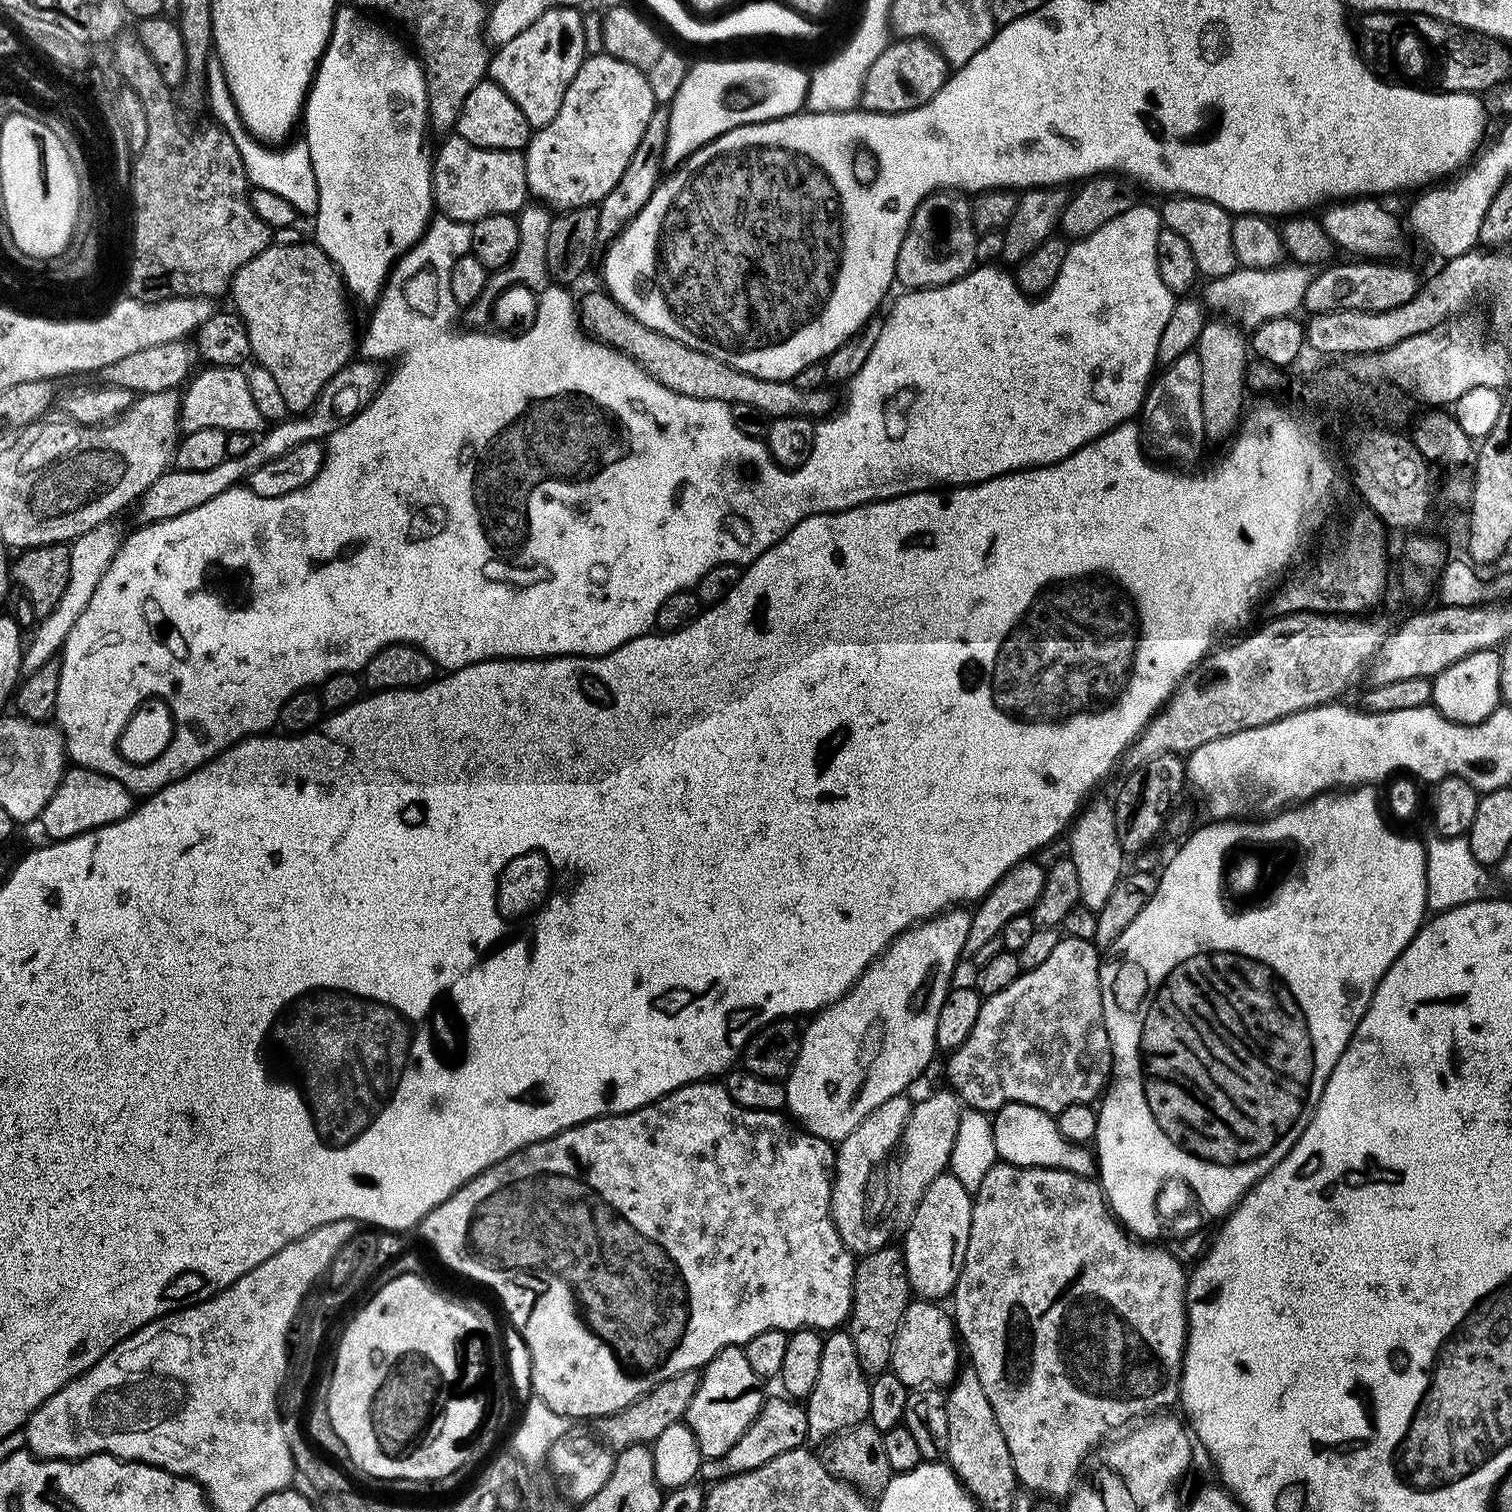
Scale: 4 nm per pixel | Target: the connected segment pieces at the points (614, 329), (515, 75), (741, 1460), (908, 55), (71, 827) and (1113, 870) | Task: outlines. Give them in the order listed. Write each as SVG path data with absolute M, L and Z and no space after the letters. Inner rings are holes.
M605 291L588 292L578 302L580 325L593 339L618 349L640 364L652 377L668 389L686 397L704 401L721 401L726 405L754 406L769 419L788 416L805 416L812 420L831 415L835 409L834 398L827 387L813 391L798 390L791 381L759 379L757 376L734 370L716 358L702 354L677 339L650 331L620 308Z
M579 7L552 8L516 38L491 53L487 75L522 110L533 129L544 128L558 114L562 98L586 59L584 16Z
M783 1395L765 1399L764 1408L754 1418L754 1422L730 1446L725 1456L718 1460L705 1459L700 1466L700 1476L715 1482L724 1479L725 1476L737 1476L746 1470L754 1470L758 1466L766 1466L770 1458L778 1458L778 1454L786 1454L786 1450L805 1447L808 1440L808 1423L806 1422L806 1407L801 1406L791 1398ZM781 1396L781 1397L780 1397ZM784 1399L784 1400L783 1400Z
M900 38L889 43L886 50L874 60L874 66L864 79L859 107L866 112L909 112L921 108L942 86L950 75L950 65L940 51L929 42L919 38Z
M79 766L71 767L60 779L58 789L38 817L47 839L68 840L78 833L120 821L129 815L134 807L134 796L124 784L101 772L90 771Z
M1091 799L1081 809L1068 834L1068 839L1070 838L1068 857L1074 862L1080 885L1079 903L1092 912L1098 912L1106 904L1106 899L1110 898L1111 891L1114 890L1126 868L1124 865L1126 854L1118 842L1114 806L1109 801L1107 803L1096 799Z

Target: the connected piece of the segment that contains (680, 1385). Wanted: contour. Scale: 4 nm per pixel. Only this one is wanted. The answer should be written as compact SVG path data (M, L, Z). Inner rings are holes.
M684 1371L674 1378L666 1378L666 1382L662 1382L654 1390L650 1390L630 1406L609 1416L599 1417L595 1421L596 1428L600 1431L599 1439L612 1450L629 1448L635 1444L652 1445L658 1438L658 1434L662 1434L662 1430L666 1430L666 1426L674 1426L683 1419L699 1384L699 1371Z

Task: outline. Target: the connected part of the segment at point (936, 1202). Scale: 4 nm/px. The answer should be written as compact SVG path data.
M948 1170L934 1178L930 1186L926 1187L921 1201L918 1202L917 1208L907 1221L908 1229L904 1232L904 1244L902 1243L906 1274L913 1293L917 1297L940 1302L943 1301L943 1296L944 1299L951 1297L952 1291L956 1289L958 1274L962 1270L962 1262L968 1245L973 1199L973 1193L968 1192L966 1186L962 1186L962 1182L958 1182L958 1178L954 1178Z

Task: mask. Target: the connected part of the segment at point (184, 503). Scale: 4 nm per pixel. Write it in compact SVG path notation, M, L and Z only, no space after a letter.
M229 456L220 465L214 466L214 470L182 470L173 467L154 481L144 491L138 501L140 508L141 525L157 524L170 518L178 518L178 514L186 514L186 510L198 510L210 498L218 498L226 490L243 485L250 475L250 460L248 456L234 458Z

